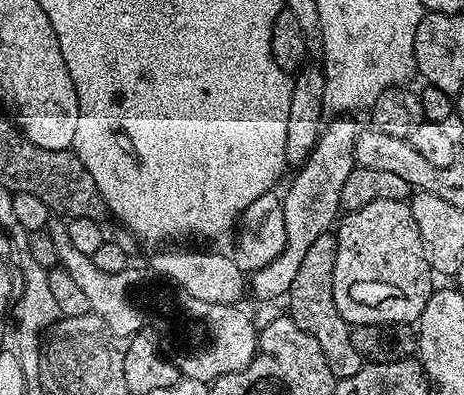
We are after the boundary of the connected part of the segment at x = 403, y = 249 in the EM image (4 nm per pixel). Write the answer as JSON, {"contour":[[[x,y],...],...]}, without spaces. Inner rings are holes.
{"contour":[[[370,201],[370,205],[362,205],[362,209],[347,212],[339,220],[339,227],[340,231],[335,232],[338,253],[334,261],[334,305],[338,305],[338,313],[342,313],[350,325],[415,324],[432,296],[434,272],[424,256],[422,237],[418,237],[418,225],[414,225],[411,206],[405,201]]]}

